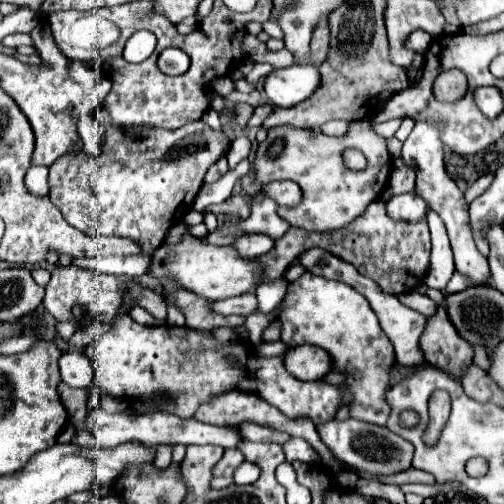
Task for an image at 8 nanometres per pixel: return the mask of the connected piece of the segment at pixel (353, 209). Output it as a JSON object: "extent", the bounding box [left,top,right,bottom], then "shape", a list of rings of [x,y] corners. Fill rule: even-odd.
{"extent":[254,120,392,230],"shape":[[[354,120],[350,122],[348,134],[340,137],[324,136],[314,130],[300,128],[272,128],[268,130],[268,140],[258,146],[258,154],[254,160],[256,176],[262,184],[272,180],[292,180],[302,188],[302,200],[296,212],[280,212],[284,220],[290,220],[294,226],[304,230],[338,230],[350,224],[356,216],[366,210],[366,204],[378,200],[382,192],[388,188],[392,158],[388,154],[384,138],[370,130],[370,120]],[[284,140],[284,148],[276,158],[268,156],[268,148],[276,142]],[[348,148],[358,148],[368,158],[368,166],[362,172],[352,172],[342,164],[342,153]]]}

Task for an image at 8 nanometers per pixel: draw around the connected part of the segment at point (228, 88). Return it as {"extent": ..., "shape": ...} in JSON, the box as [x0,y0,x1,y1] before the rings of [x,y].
{"extent":[212,76,236,96],"shape":[[[224,76],[224,78],[216,80],[216,82],[212,84],[212,88],[214,88],[214,92],[218,92],[220,96],[228,96],[228,94],[232,94],[232,92],[236,90],[234,80],[232,80],[230,76]]]}

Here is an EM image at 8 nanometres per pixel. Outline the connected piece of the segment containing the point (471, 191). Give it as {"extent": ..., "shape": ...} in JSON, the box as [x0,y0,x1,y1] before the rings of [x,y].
{"extent":[466,172,494,202],"shape":[[[488,172],[488,174],[482,174],[468,190],[466,190],[466,200],[468,202],[472,202],[476,196],[480,196],[480,194],[484,194],[488,188],[490,188],[490,184],[492,184],[492,180],[494,180],[494,172]]]}

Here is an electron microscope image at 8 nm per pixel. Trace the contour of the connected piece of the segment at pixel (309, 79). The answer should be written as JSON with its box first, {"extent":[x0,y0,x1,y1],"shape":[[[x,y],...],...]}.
{"extent":[264,66,322,108],"shape":[[[290,66],[272,70],[264,90],[274,106],[290,108],[308,100],[322,86],[322,76],[316,66]]]}

